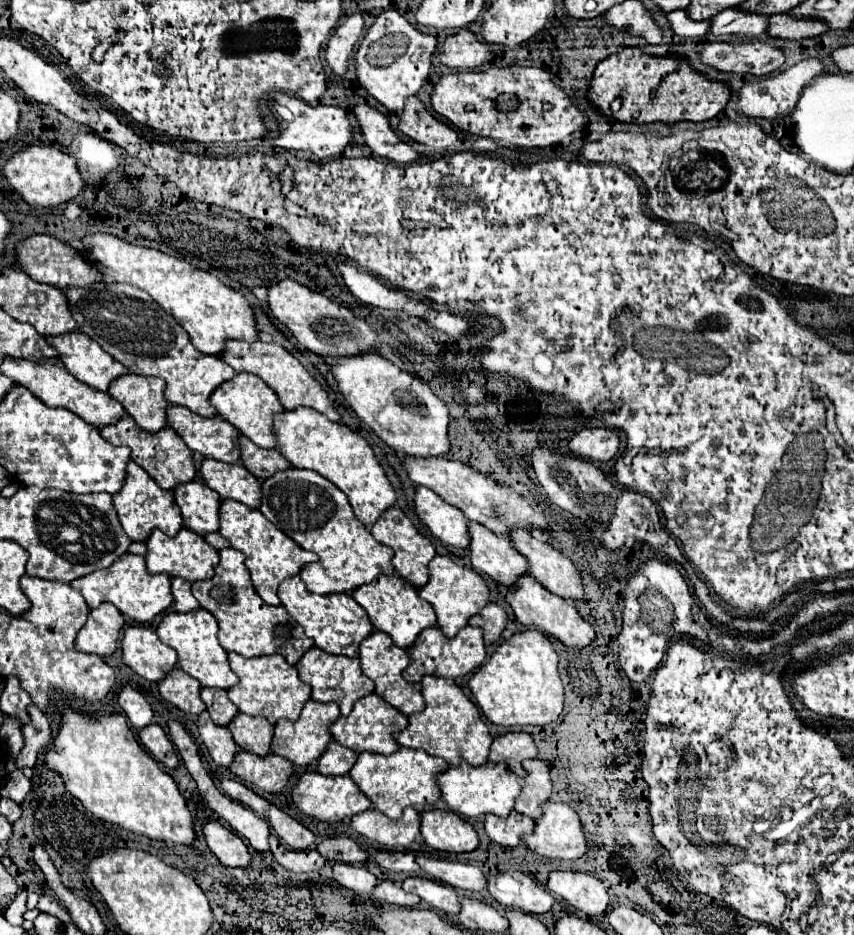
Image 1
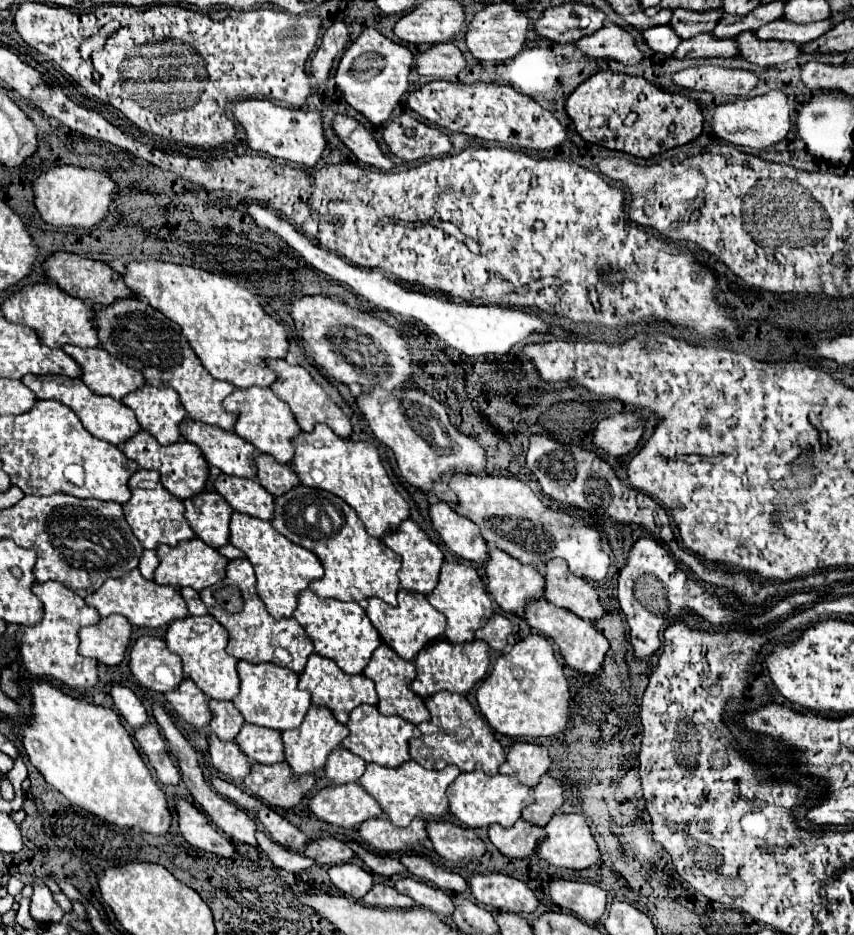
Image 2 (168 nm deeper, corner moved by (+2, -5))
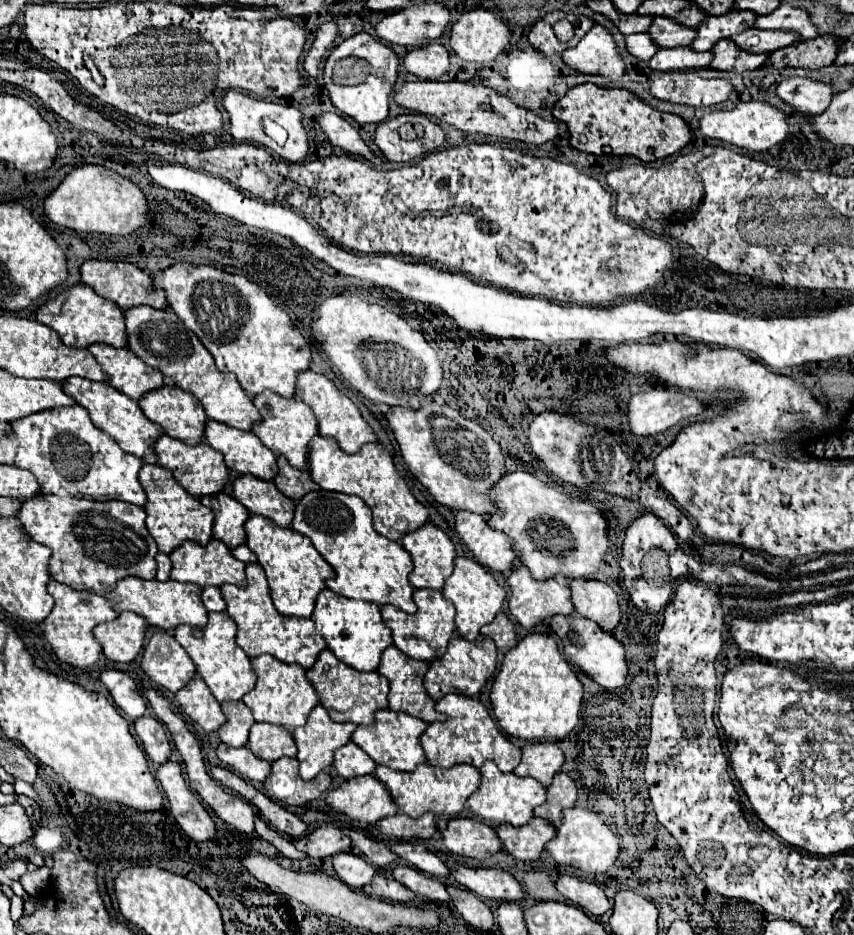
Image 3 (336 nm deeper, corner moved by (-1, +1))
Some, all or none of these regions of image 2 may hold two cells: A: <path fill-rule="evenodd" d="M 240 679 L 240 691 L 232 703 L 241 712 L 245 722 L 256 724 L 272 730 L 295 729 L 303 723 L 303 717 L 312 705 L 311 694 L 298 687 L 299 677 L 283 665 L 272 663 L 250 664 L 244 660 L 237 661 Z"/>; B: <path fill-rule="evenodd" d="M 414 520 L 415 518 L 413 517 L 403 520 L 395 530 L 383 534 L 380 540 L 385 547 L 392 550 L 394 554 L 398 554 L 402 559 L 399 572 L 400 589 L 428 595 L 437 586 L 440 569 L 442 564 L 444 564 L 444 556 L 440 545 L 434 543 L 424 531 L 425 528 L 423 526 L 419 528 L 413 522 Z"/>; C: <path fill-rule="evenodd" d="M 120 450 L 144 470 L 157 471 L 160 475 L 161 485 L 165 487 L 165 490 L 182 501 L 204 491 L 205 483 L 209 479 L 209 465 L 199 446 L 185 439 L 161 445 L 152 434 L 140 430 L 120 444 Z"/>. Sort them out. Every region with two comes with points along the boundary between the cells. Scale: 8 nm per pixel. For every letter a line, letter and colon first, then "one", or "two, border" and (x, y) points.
A: one
B: one
C: one

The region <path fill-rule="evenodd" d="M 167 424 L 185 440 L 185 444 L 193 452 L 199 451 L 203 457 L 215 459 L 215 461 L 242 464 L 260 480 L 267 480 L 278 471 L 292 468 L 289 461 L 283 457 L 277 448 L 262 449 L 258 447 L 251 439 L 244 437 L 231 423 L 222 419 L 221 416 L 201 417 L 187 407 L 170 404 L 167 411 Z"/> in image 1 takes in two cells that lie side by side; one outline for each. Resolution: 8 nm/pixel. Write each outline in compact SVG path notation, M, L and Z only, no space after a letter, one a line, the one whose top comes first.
M170 404L167 411L167 424L185 440L185 444L193 452L199 451L203 457L215 459L215 461L242 464L240 449L240 435L242 433L221 416L201 417L187 407Z
M243 434L240 435L241 460L250 473L260 480L267 480L269 477L292 468L289 461L283 457L278 449L262 449L258 447Z

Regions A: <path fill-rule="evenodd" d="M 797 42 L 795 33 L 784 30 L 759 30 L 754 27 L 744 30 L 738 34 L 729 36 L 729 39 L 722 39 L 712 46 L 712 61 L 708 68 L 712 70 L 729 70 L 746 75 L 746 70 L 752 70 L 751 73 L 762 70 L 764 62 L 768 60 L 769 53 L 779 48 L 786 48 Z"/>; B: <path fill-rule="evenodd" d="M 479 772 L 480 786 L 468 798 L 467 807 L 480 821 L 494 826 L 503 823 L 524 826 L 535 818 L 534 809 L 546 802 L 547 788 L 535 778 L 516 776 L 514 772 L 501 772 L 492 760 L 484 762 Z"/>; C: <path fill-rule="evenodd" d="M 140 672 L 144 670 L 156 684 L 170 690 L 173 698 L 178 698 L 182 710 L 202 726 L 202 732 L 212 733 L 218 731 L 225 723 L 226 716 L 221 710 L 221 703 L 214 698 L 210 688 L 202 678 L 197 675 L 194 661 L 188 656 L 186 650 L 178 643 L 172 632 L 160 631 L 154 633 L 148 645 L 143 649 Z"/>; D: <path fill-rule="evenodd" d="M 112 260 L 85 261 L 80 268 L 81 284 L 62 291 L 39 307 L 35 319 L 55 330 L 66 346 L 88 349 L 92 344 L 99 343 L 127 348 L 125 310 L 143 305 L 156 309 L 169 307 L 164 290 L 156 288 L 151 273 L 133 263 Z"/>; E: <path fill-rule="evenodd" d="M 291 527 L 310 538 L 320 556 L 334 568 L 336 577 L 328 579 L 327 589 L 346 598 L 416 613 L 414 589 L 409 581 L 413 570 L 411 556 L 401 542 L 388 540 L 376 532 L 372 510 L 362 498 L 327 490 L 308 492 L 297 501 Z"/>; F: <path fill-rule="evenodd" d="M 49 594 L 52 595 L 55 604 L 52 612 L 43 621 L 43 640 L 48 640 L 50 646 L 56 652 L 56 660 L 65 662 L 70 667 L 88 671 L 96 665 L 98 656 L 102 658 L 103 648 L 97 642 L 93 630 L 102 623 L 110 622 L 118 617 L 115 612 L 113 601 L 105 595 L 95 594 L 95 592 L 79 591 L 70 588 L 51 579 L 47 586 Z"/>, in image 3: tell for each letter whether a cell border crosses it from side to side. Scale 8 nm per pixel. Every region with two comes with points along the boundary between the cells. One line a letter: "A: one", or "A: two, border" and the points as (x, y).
A: two, border (728, 39), (744, 51), (768, 53)
B: one
C: two, border (196, 675), (185, 685), (173, 695)
D: two, border (81, 283), (89, 285), (100, 295), (116, 303), (124, 311)
E: one
F: one

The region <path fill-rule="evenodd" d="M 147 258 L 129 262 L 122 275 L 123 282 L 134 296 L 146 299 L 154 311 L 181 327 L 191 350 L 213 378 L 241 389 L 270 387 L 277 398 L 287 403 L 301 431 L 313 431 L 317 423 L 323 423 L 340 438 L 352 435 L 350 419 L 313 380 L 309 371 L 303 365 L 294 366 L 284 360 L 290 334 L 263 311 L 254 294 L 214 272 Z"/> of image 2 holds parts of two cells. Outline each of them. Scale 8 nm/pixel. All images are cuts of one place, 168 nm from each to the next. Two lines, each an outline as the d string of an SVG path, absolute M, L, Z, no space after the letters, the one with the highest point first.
M147 258L129 262L122 275L134 296L146 299L154 311L181 327L191 350L213 378L241 389L270 387L275 374L264 361L286 358L290 334L263 311L258 298L241 284L229 282L227 277L214 272Z
M270 358L264 364L274 372L275 380L270 385L270 389L281 401L287 403L293 412L297 425L301 431L313 431L317 423L329 426L333 433L340 438L349 438L352 435L352 425L350 419L342 412L341 408L331 400L323 388L313 380L303 365L288 364L284 359Z

